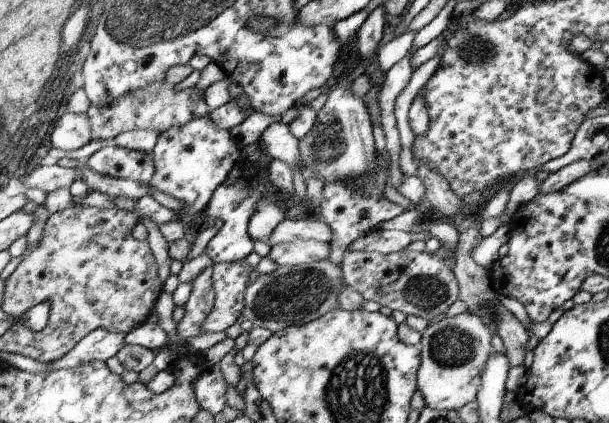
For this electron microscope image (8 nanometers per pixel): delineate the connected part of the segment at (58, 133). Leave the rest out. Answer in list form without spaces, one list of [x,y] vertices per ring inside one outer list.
[[[67,111],[57,121],[51,133],[52,147],[60,151],[76,151],[93,138],[86,113],[74,114]]]

